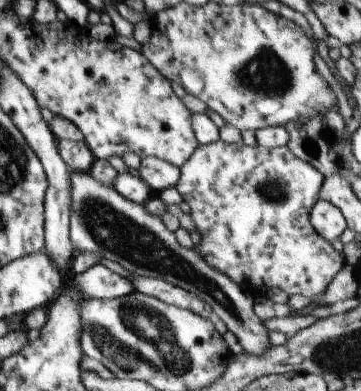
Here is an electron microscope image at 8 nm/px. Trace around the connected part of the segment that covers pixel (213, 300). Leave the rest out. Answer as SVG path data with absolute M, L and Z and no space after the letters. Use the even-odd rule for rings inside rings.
M70 172L70 237L80 251L90 251L120 263L135 275L164 279L201 297L224 321L228 331L236 335L248 355L262 355L272 347L268 329L253 309L253 296L246 295L239 285L218 269L210 267L195 249L182 247L174 232L166 228L161 217L154 217L143 204L124 199L113 186L96 181L88 172Z

